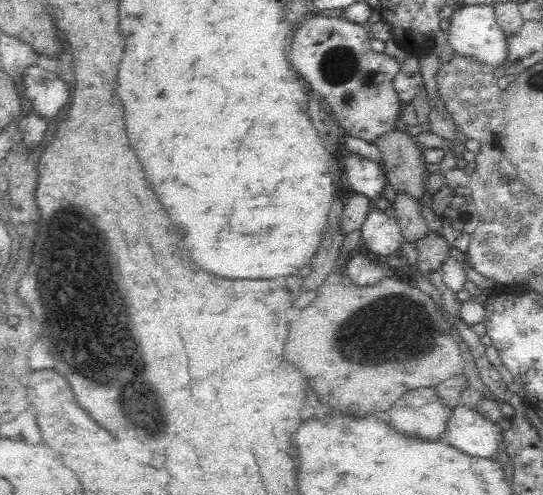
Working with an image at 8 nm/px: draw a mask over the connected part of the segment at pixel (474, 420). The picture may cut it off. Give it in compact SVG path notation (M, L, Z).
M454 409L446 423L448 443L465 454L484 459L502 456L505 425L492 424L490 417L474 409Z

